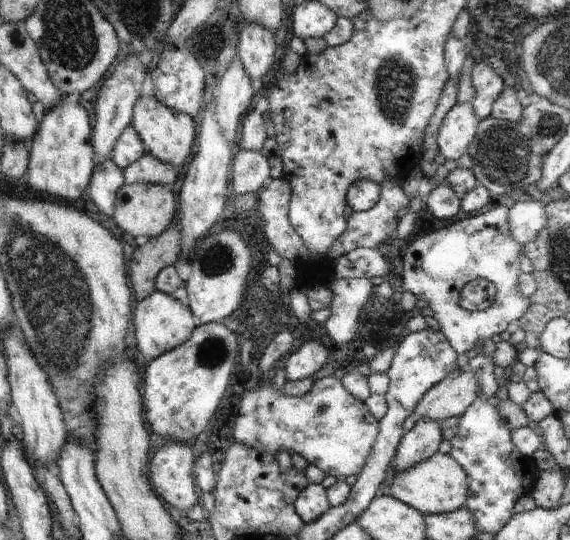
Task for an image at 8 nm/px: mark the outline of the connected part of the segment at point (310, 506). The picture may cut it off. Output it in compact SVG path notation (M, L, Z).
M308 485L294 503L298 514L302 520L310 524L317 521L321 516L324 516L333 506L330 504L327 488L322 485Z

